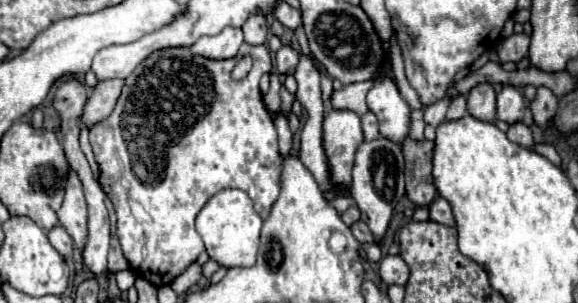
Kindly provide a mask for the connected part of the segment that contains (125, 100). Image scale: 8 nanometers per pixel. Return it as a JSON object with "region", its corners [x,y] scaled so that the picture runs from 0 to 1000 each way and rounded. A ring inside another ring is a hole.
{"region":[[[422,142],[412,168],[408,188],[401,195],[388,195],[388,201],[374,201],[374,195],[356,195],[356,188],[346,188],[346,182],[332,182],[325,155],[298,155],[298,162],[277,162],[263,182],[256,182],[235,228],[225,254],[218,254],[218,281],[211,294],[211,314],[197,353],[197,366],[180,393],[180,399],[170,399],[166,413],[156,419],[156,479],[159,479],[159,498],[163,498],[163,518],[166,518],[166,538],[173,545],[173,611],[180,624],[180,637],[187,644],[187,657],[197,670],[197,690],[201,690],[201,716],[204,716],[204,782],[208,782],[208,809],[211,809],[211,828],[215,828],[215,848],[218,861],[225,868],[225,888],[249,914],[253,927],[260,927],[266,947],[280,947],[280,941],[294,941],[308,908],[315,908],[339,855],[343,842],[353,828],[353,795],[349,782],[339,769],[336,756],[336,723],[343,710],[343,696],[356,677],[356,663],[374,644],[377,630],[391,624],[391,617],[408,617],[408,624],[419,624],[429,637],[429,650],[436,657],[439,670],[439,690],[443,703],[460,723],[464,703],[467,703],[467,683],[474,677],[474,663],[481,657],[481,637],[484,637],[484,564],[488,564],[488,518],[481,505],[481,452],[478,452],[478,419],[474,419],[474,399],[464,373],[464,360],[457,353],[457,333],[453,333],[453,307],[450,307],[450,254],[460,241],[460,234],[471,234],[471,188],[467,188],[467,168],[457,155],[457,149],[429,149]],[[433,175],[439,188],[439,215],[433,228],[433,241],[415,261],[415,267],[405,267],[398,254],[398,234],[401,221],[426,182]]]}

